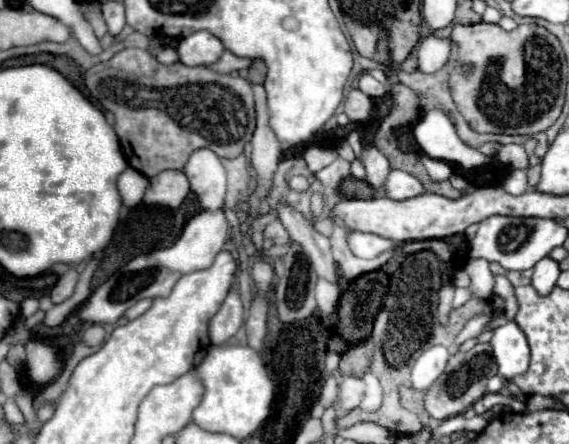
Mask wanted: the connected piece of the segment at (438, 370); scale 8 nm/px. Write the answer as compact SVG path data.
M436 345L436 347L430 347L428 351L424 351L412 367L412 375L410 375L412 389L424 393L444 373L448 359L450 359L448 347Z

